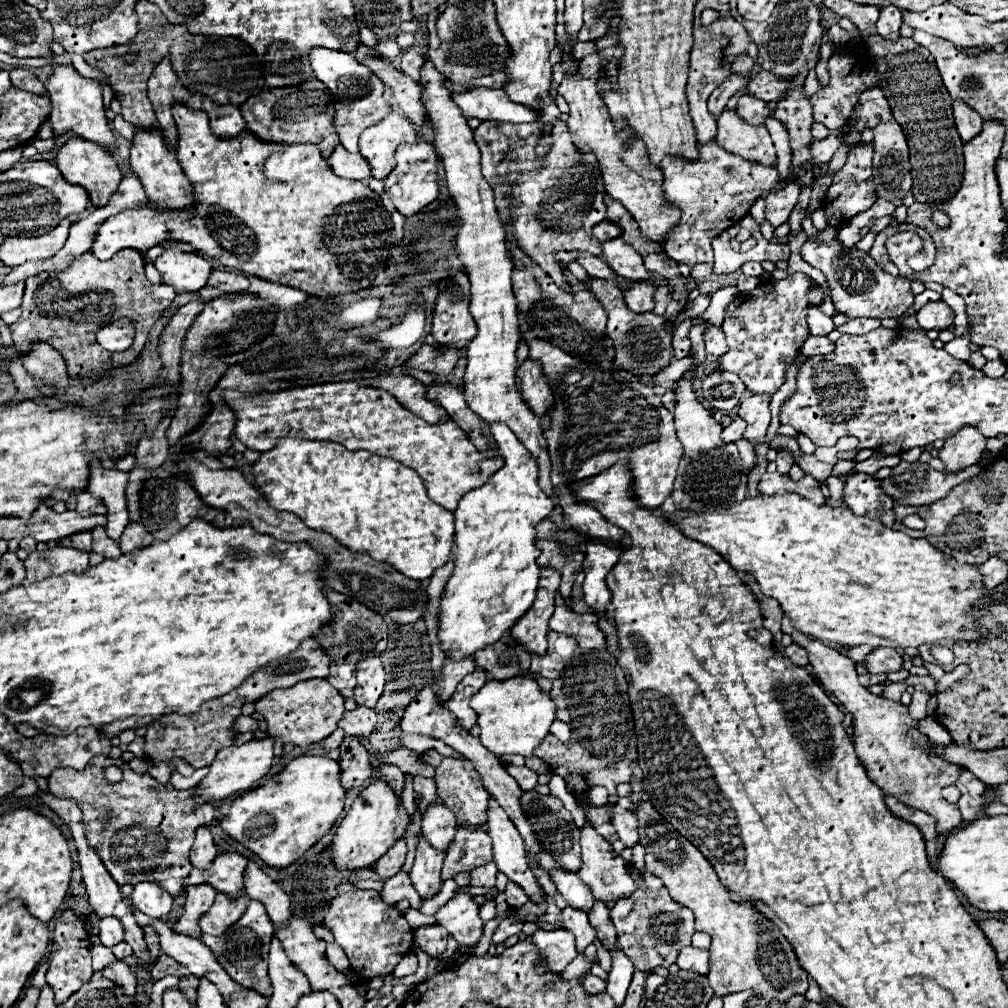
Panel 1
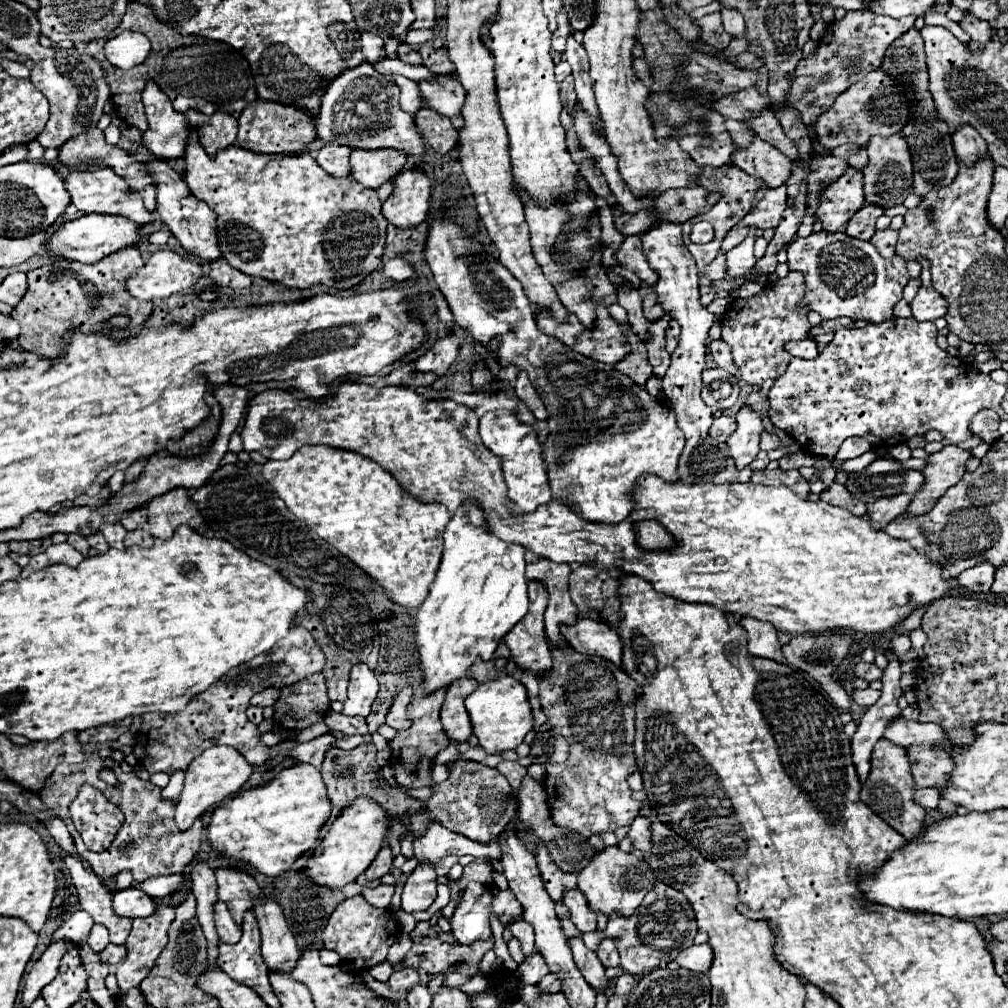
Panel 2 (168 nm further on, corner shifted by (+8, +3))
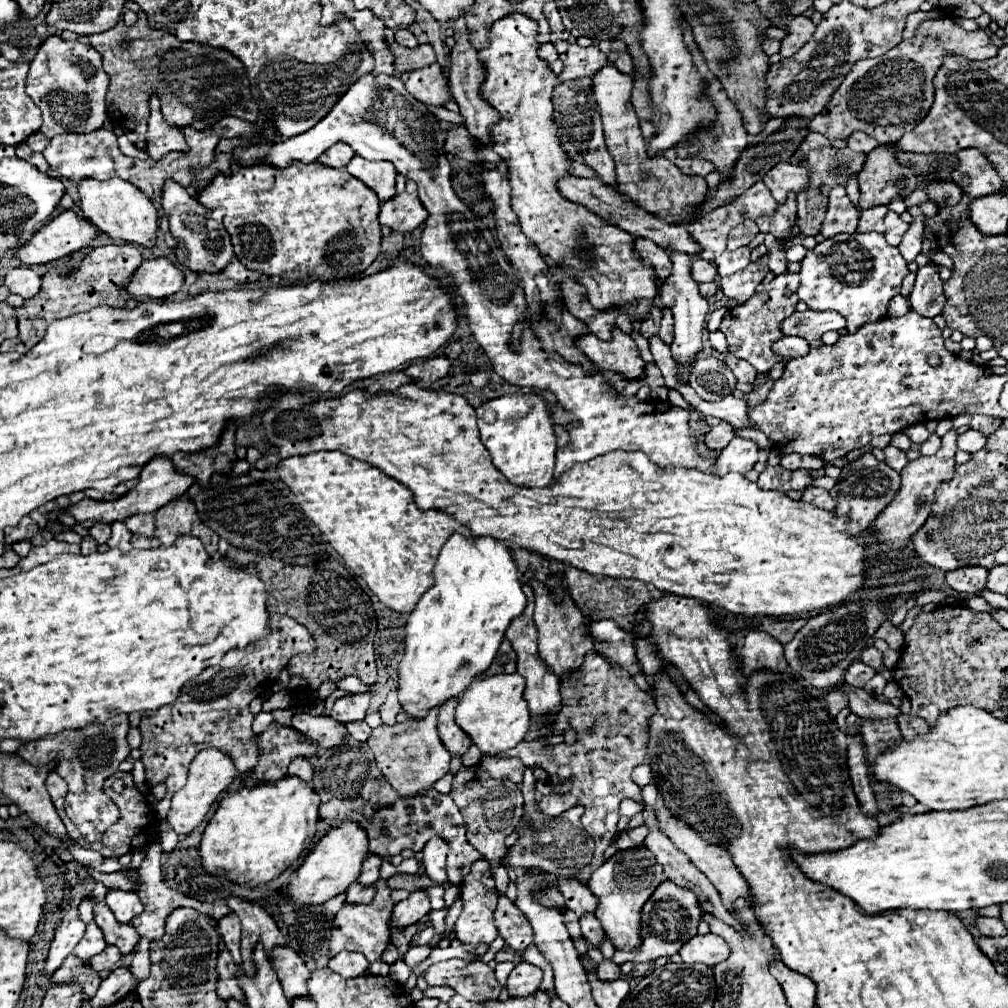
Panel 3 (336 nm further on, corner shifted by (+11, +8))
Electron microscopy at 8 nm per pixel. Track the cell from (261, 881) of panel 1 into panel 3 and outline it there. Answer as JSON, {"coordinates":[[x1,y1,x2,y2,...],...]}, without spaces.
{"coordinates":[[276,946,270,956,270,964,278,974,288,1000,294,996,308,996,306,976,310,976,310,970,292,946]]}

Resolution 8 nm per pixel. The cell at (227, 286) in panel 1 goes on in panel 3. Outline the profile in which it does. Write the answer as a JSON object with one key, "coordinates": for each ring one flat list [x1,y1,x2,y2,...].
{"coordinates":[[232,260,232,262,222,270,222,274,224,274,226,278,230,278,230,280,240,282,240,284,248,284,248,282,254,282,254,280,258,280,258,278,260,278,260,274,258,274,258,272,246,270,238,260]]}

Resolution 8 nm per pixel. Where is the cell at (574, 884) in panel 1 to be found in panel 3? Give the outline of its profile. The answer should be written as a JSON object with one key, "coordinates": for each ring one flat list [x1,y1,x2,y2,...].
{"coordinates":[[586,912,582,918,580,918,580,928,582,928,582,936,592,942,594,946,598,946,604,938,604,930,602,926,598,924,598,920,594,920,594,914]]}

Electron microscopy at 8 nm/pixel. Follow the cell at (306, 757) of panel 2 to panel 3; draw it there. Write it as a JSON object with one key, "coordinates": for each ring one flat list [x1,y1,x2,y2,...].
{"coordinates":[[296,758,296,760,292,760,290,762,290,766,288,766,288,774,290,776,300,776,302,780,310,780,312,778,312,774,314,774,314,766,312,766,312,760,304,760,304,758]]}

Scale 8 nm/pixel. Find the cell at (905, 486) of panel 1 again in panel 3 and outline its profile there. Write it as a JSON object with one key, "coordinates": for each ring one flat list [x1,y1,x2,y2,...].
{"coordinates":[[866,452,856,462,848,462,842,466,842,472,836,480,836,486,830,490,830,494,836,500,836,514,846,514,850,518,848,532,850,534,862,534,868,530,878,514,894,500,894,496,900,490,900,474,892,470,886,462,880,462,874,458,874,454]]}

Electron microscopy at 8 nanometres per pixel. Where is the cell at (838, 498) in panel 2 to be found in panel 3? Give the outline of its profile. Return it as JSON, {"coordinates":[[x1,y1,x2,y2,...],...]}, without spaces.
{"coordinates":[[808,488,802,496,806,502,812,502,812,504,818,504,820,508,826,508,826,510,834,510,836,508,836,500,832,498,832,494,824,488]]}

